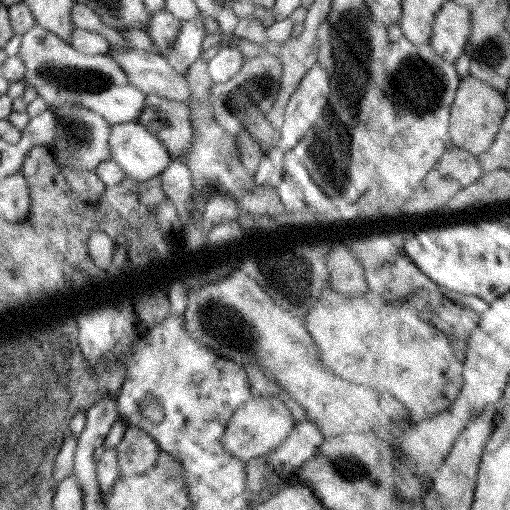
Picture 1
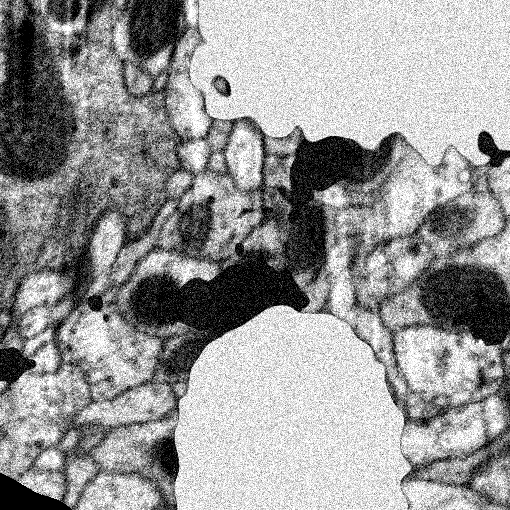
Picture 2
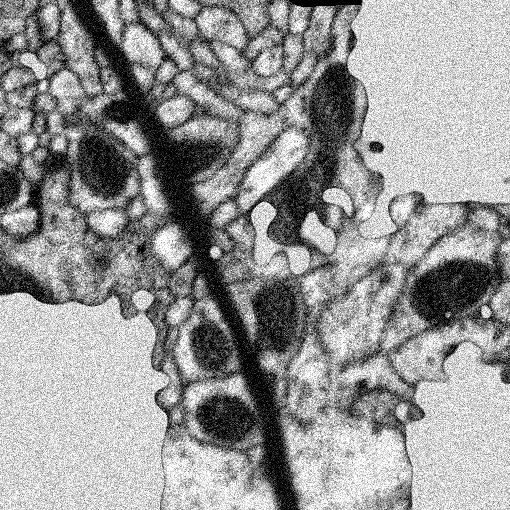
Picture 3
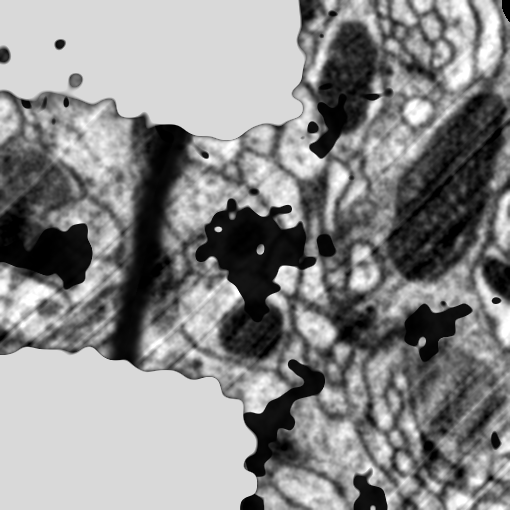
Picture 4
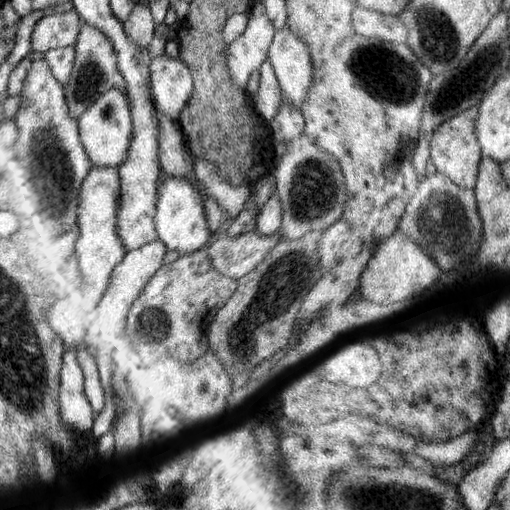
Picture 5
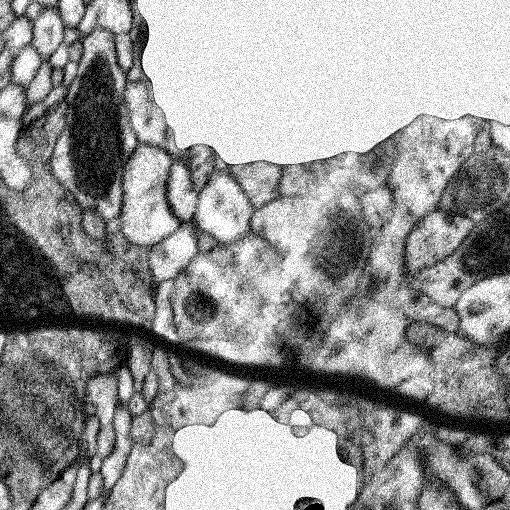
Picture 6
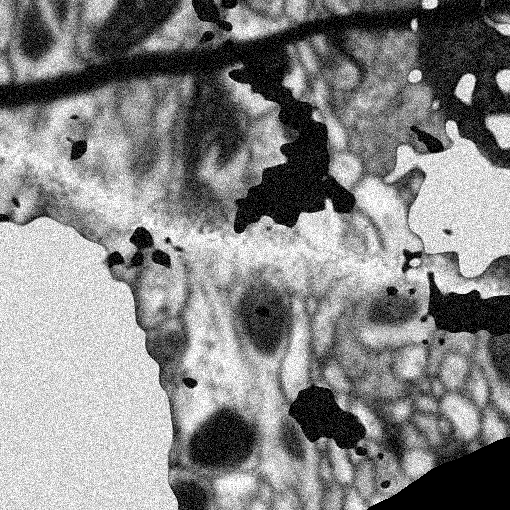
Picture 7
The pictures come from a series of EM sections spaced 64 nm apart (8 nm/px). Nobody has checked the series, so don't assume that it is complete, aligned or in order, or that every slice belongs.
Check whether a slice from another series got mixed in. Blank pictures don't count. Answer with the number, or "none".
none

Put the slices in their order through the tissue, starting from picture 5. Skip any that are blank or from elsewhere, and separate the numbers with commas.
5, 4, 6, 7, 2, 3, 1

